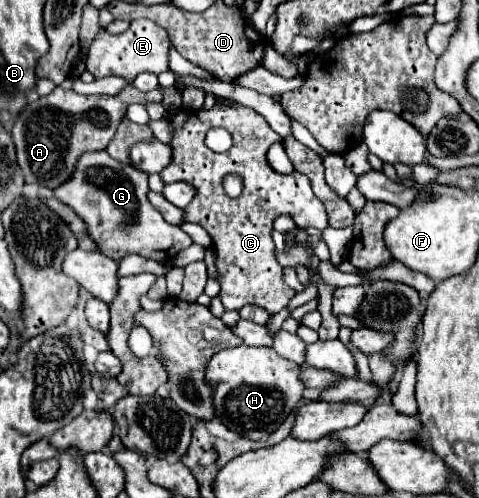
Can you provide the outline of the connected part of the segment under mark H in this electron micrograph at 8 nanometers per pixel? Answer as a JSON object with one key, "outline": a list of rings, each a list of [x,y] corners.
{"outline":[[[247,345],[215,353],[207,363],[205,379],[213,387],[215,417],[231,431],[253,441],[269,437],[301,401],[305,389],[299,381],[299,365],[283,361],[275,349]]]}

